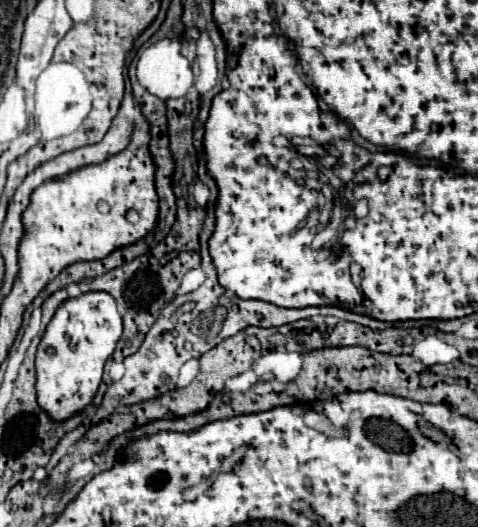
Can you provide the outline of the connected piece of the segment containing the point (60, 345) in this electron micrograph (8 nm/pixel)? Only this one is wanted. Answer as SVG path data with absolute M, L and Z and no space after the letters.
M86 292L64 300L56 308L36 350L38 404L50 418L66 420L92 402L102 382L104 362L114 352L120 336L122 318L108 292Z

